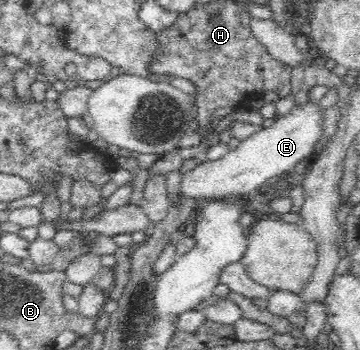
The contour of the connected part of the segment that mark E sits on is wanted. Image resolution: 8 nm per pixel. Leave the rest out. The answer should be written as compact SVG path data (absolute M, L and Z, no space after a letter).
M308 102L304 108L294 108L288 116L275 121L269 128L263 128L247 140L240 143L238 148L230 150L220 160L204 162L196 166L190 172L184 173L179 184L180 196L192 199L202 205L210 199L225 199L232 197L246 198L264 188L264 182L268 182L273 176L283 176L284 173L293 172L311 162L314 158L315 144L320 140L322 133L323 114L314 102Z

